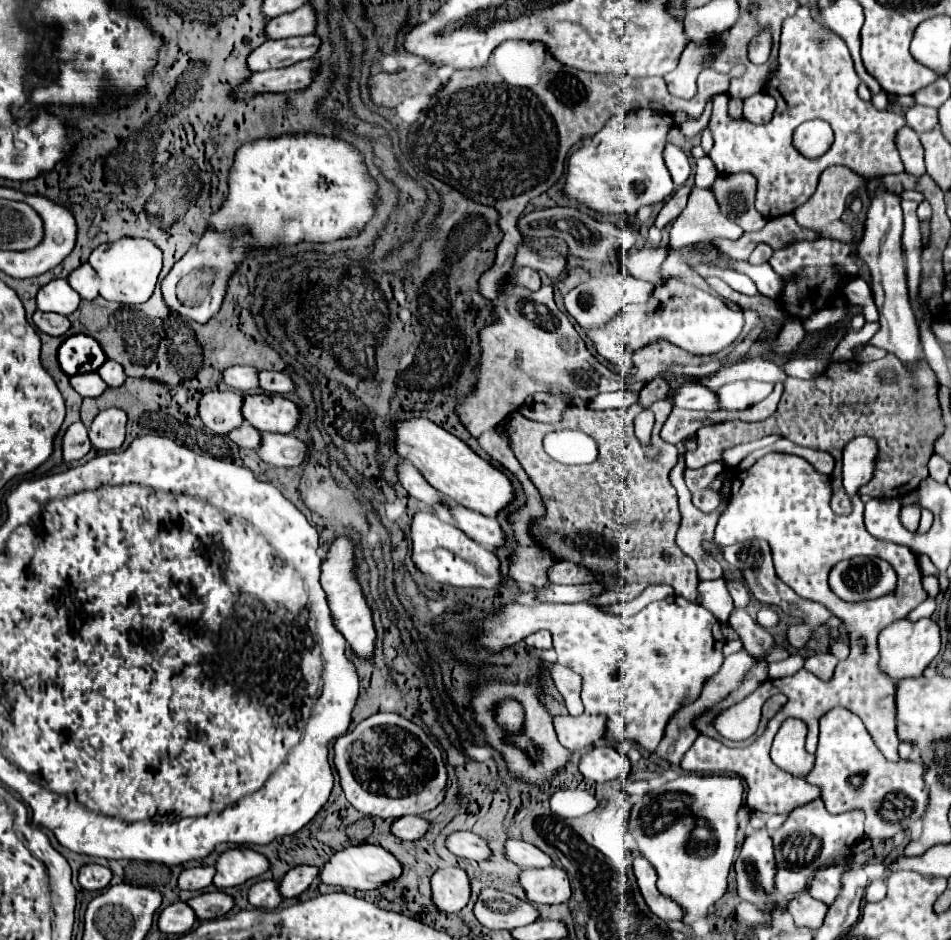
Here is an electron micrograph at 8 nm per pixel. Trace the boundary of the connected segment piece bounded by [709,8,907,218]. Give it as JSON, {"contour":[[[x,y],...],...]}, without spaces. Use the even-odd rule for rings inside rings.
{"contour":[[[799,8],[797,14],[787,18],[782,25],[778,64],[774,73],[768,75],[763,87],[765,94],[775,98],[778,103],[773,120],[763,126],[747,126],[745,118],[735,120],[733,116],[729,116],[729,112],[727,112],[729,94],[713,96],[713,114],[709,120],[709,128],[713,132],[715,146],[709,152],[709,158],[713,160],[713,164],[721,176],[729,176],[735,172],[751,172],[757,176],[759,188],[757,188],[755,206],[757,206],[759,214],[763,214],[765,218],[779,218],[785,214],[793,214],[793,210],[797,206],[801,206],[803,202],[807,202],[813,196],[821,172],[830,166],[847,166],[865,180],[871,180],[881,174],[901,174],[905,168],[903,168],[903,162],[901,162],[897,146],[895,146],[895,134],[907,122],[903,116],[887,116],[887,112],[877,110],[871,102],[863,102],[857,96],[859,84],[861,84],[861,78],[857,76],[857,72],[853,68],[853,60],[849,56],[849,50],[845,50],[843,40],[835,32],[827,30],[827,26],[811,20],[811,16],[805,8]],[[815,118],[821,118],[831,124],[835,140],[824,155],[819,158],[805,158],[793,146],[793,130],[801,122],[815,120]]]}

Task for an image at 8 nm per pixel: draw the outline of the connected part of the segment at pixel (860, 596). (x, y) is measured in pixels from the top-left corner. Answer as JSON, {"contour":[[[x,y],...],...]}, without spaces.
{"contour":[[[857,556],[839,562],[831,570],[829,586],[839,598],[847,602],[861,602],[893,592],[895,584],[889,584],[889,576],[891,566],[881,558]]]}

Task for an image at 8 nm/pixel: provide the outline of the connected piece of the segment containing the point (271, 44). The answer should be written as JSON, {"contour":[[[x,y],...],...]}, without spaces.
{"contour":[[[297,36],[285,40],[267,40],[247,58],[249,70],[263,72],[271,68],[287,68],[299,60],[313,58],[321,46],[319,36]]]}

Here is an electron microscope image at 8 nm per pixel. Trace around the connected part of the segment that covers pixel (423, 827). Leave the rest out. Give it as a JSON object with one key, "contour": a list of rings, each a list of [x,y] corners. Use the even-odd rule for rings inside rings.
{"contour":[[[403,816],[391,826],[391,832],[401,840],[421,840],[429,830],[431,822],[421,816]]]}

